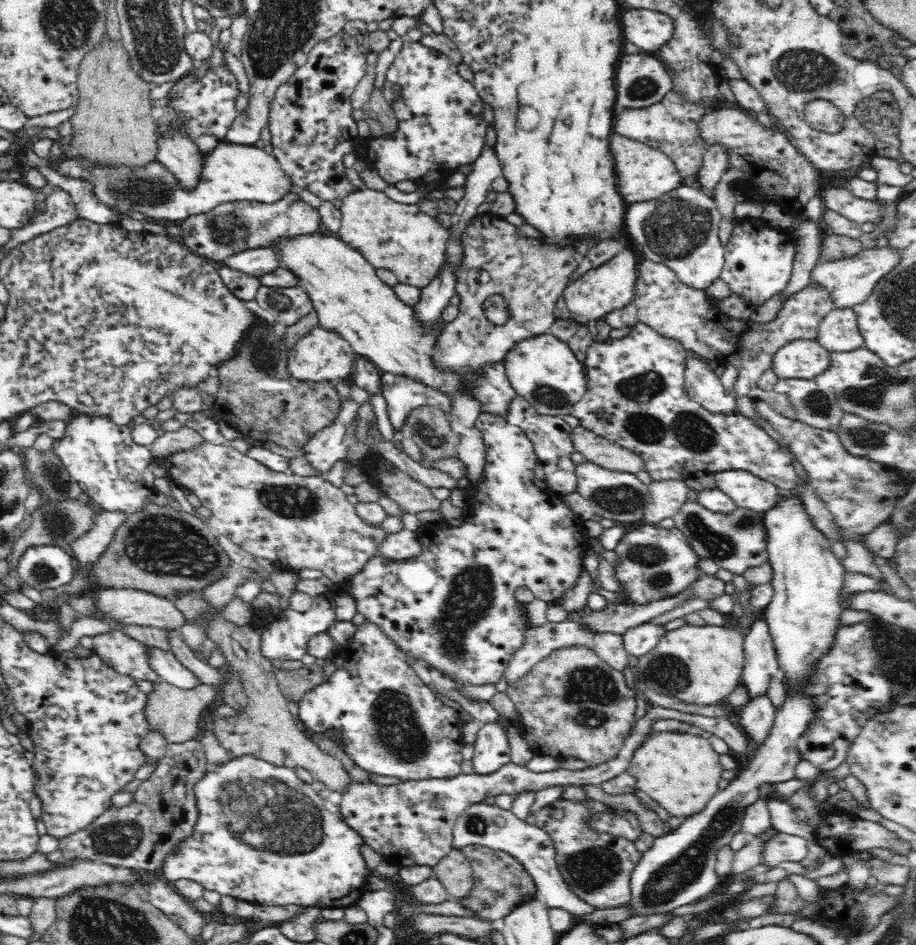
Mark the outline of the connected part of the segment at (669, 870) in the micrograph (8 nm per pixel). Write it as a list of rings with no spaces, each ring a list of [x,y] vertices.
[[[789,492],[786,493],[782,502],[766,513],[764,518],[769,562],[773,572],[770,582],[775,592],[761,612],[770,625],[777,669],[779,676],[785,681],[784,700],[775,706],[772,726],[763,741],[757,745],[756,754],[750,758],[747,769],[730,781],[726,790],[719,790],[700,814],[686,818],[675,830],[672,829],[669,833],[652,839],[650,848],[643,852],[642,860],[636,864],[631,876],[633,897],[627,904],[636,909],[634,915],[668,912],[684,904],[698,902],[700,898],[706,898],[710,892],[714,893],[720,884],[720,875],[715,867],[716,851],[722,845],[729,844],[736,832],[742,831],[746,809],[761,800],[760,786],[766,783],[788,782],[795,778],[795,770],[799,763],[797,740],[815,721],[816,710],[819,710],[819,698],[811,692],[811,679],[816,677],[816,666],[819,665],[819,661],[833,648],[836,632],[841,627],[840,616],[843,610],[841,596],[846,572],[841,560],[832,554],[832,544],[812,527],[803,503]]]

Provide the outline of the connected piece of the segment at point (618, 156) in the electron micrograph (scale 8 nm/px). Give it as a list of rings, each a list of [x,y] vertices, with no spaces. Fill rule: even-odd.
[[[620,134],[612,136],[610,152],[616,162],[616,184],[618,194],[622,197],[626,206],[635,205],[638,202],[656,200],[663,194],[680,187],[683,179],[680,177],[675,164],[668,158],[664,151],[644,146],[640,142],[632,142]]]

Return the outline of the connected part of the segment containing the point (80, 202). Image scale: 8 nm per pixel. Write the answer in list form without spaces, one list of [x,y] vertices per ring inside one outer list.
[[[38,166],[37,169],[47,179],[48,183],[70,193],[79,218],[91,220],[96,224],[112,224],[117,226],[124,217],[122,214],[113,212],[106,204],[95,199],[92,187],[80,179],[62,177],[49,166]]]

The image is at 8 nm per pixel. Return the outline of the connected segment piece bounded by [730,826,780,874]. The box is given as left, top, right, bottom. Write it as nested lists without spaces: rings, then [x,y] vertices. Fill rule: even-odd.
[[[772,826],[765,833],[752,836],[748,844],[735,851],[730,873],[742,874],[747,870],[752,870],[758,864],[763,864],[762,854],[764,854],[766,842],[772,840],[776,834],[780,834],[780,831]]]

